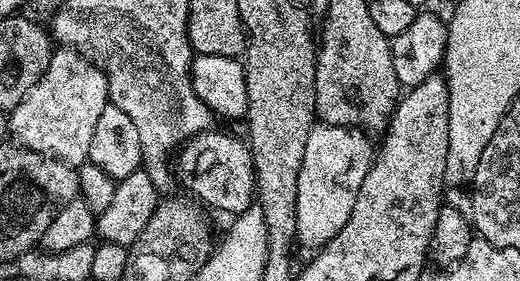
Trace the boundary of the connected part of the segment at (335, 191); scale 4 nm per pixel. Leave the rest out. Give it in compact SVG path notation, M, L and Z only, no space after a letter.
M313 125L310 136L306 140L306 156L302 156L302 168L298 172L298 200L296 201L296 239L308 252L315 252L320 247L334 240L338 232L342 232L342 224L350 220L350 212L354 212L354 200L358 200L358 188L362 188L362 180L366 180L366 172L372 167L374 146L367 142L365 135L350 126Z

